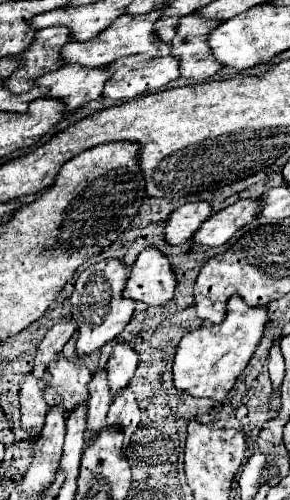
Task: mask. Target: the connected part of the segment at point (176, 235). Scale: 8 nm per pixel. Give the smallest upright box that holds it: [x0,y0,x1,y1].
[164,201,212,245]

